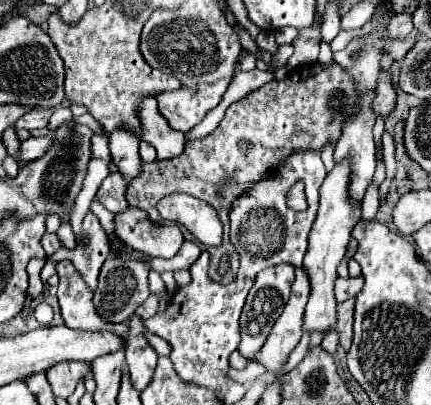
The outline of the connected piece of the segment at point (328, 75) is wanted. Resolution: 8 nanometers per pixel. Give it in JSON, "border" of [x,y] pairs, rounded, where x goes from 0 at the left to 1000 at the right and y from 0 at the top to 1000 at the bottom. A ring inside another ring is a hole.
{"border":[[[742,153],[701,158],[682,168],[659,198],[636,198],[613,207],[594,227],[575,232],[566,247],[543,252],[506,316],[469,346],[432,356],[427,375],[390,400],[348,400],[329,405],[329,430],[297,454],[292,494],[302,509],[329,514],[343,523],[353,548],[385,553],[371,538],[362,504],[371,489],[399,474],[427,474],[459,494],[483,499],[515,548],[517,583],[510,607],[478,607],[459,600],[469,617],[487,627],[483,679],[492,694],[524,704],[543,691],[557,654],[557,632],[534,598],[531,528],[538,504],[552,484],[571,479],[594,449],[613,444],[622,430],[640,425],[664,405],[664,390],[677,370],[733,370],[747,375],[752,356],[780,356],[803,291],[817,291],[835,272],[835,222],[826,217],[821,193],[803,173],[766,173]],[[571,341],[580,351],[575,375],[557,375],[552,346]],[[515,440],[543,440],[543,469],[520,484],[497,479],[497,459]],[[510,632],[534,632],[534,667],[510,681],[503,672]]]}

